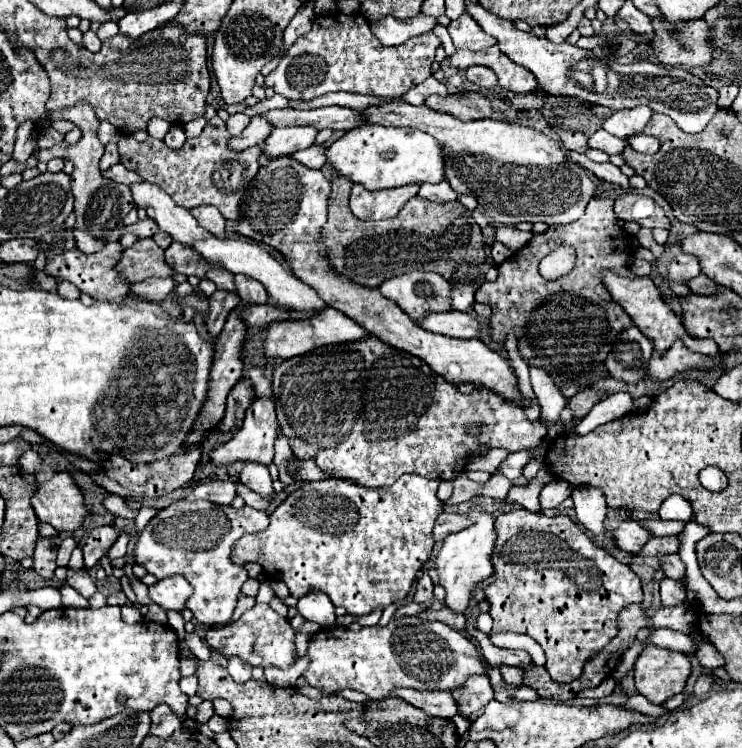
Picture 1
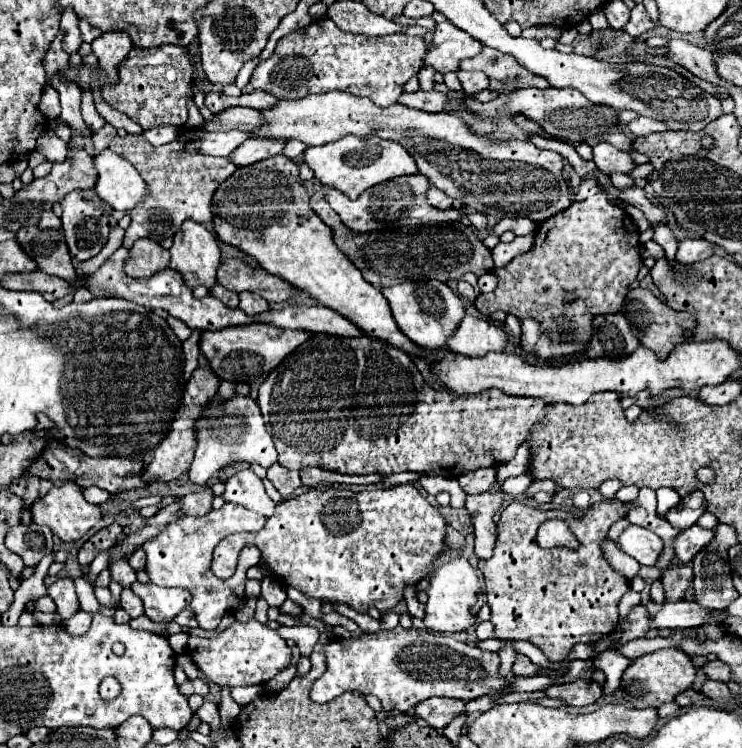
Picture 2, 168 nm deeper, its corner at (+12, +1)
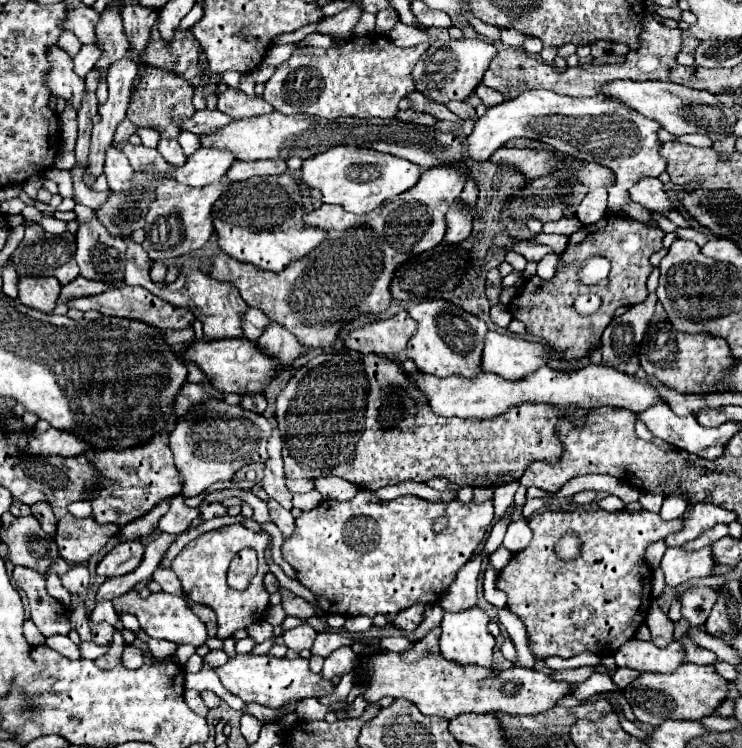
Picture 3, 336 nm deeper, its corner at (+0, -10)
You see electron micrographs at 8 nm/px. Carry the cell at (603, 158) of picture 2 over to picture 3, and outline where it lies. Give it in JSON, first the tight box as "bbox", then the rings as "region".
{"bbox":[628,176,672,214],"region":[[[650,176],[640,178],[636,182],[636,190],[630,190],[628,194],[634,202],[642,204],[650,212],[666,214],[672,208],[672,202],[668,200],[666,192],[662,190],[662,182],[658,178],[650,178]]]}

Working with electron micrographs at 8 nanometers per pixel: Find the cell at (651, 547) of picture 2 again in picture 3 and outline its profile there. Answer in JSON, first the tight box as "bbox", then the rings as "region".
{"bbox":[660,546,716,586],"region":[[[710,546],[696,552],[686,552],[682,548],[666,548],[660,562],[668,586],[678,586],[682,582],[688,582],[690,578],[708,576],[712,574],[714,566],[716,564],[710,556]]]}

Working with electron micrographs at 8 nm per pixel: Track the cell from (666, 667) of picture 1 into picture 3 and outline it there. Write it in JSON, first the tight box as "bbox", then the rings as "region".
{"bbox":[626,664,726,726],"region":[[[682,664],[678,672],[642,672],[626,690],[626,700],[632,706],[636,720],[660,726],[664,720],[698,720],[710,716],[714,708],[726,698],[726,680],[714,672],[714,666]]]}

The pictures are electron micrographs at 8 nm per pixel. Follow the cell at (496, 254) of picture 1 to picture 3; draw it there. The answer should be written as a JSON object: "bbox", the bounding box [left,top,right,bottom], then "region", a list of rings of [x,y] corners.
{"bbox":[533,234,569,254],"region":[[[538,234],[533,237],[533,240],[537,243],[549,245],[555,253],[562,254],[568,245],[569,237],[561,234]]]}

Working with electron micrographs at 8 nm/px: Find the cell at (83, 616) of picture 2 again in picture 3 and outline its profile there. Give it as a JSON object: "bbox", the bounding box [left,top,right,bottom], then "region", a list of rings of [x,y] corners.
{"bbox":[79,642,111,660],"region":[[[81,642],[79,644],[81,657],[84,659],[95,660],[107,653],[111,645],[99,646],[93,642]]]}

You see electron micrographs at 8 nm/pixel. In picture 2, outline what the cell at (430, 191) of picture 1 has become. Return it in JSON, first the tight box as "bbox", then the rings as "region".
{"bbox":[428,187,452,209],"region":[[[430,187],[430,191],[428,191],[428,203],[432,207],[436,207],[436,209],[452,209],[452,199],[444,191],[440,191],[436,187]]]}

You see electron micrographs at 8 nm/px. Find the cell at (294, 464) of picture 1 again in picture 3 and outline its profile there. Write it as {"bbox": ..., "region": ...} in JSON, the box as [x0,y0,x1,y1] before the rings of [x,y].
{"bbox":[292,490,324,510],"region":[[[310,490],[310,492],[306,492],[306,494],[294,494],[292,504],[294,504],[294,508],[298,508],[298,510],[312,510],[312,508],[316,508],[322,500],[324,500],[324,498],[322,498],[322,494],[320,494],[318,490]]]}

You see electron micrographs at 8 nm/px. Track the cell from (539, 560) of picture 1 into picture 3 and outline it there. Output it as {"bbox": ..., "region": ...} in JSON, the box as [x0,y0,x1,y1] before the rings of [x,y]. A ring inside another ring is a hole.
{"bbox":[496,510,682,658],"region":[[[592,510],[592,512],[540,512],[528,520],[534,532],[532,542],[516,552],[508,566],[498,574],[496,586],[508,594],[508,610],[512,610],[526,626],[530,648],[536,656],[572,658],[580,652],[594,652],[612,656],[622,644],[634,638],[638,626],[644,622],[652,600],[652,570],[644,560],[644,550],[650,542],[662,540],[682,528],[682,520],[662,520],[660,514],[640,510],[636,514],[618,510]],[[574,530],[582,540],[582,554],[574,560],[560,560],[554,554],[554,544],[562,534]]]}

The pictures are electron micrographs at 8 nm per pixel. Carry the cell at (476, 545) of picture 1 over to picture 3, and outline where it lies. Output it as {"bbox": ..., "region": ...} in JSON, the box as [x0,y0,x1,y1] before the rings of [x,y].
{"bbox":[440,606,496,666],"region":[[[470,606],[462,612],[444,612],[442,618],[442,636],[440,636],[440,652],[446,660],[456,660],[460,664],[480,664],[492,666],[492,650],[496,646],[494,636],[488,632],[488,614],[480,606]]]}

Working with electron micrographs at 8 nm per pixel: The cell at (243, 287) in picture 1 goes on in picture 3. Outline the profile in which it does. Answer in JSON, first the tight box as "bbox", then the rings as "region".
{"bbox":[258,320,304,366],"region":[[[274,320],[266,326],[264,334],[258,338],[258,344],[264,348],[264,352],[272,352],[282,366],[290,366],[292,360],[304,352],[304,346],[296,340],[296,336]]]}

